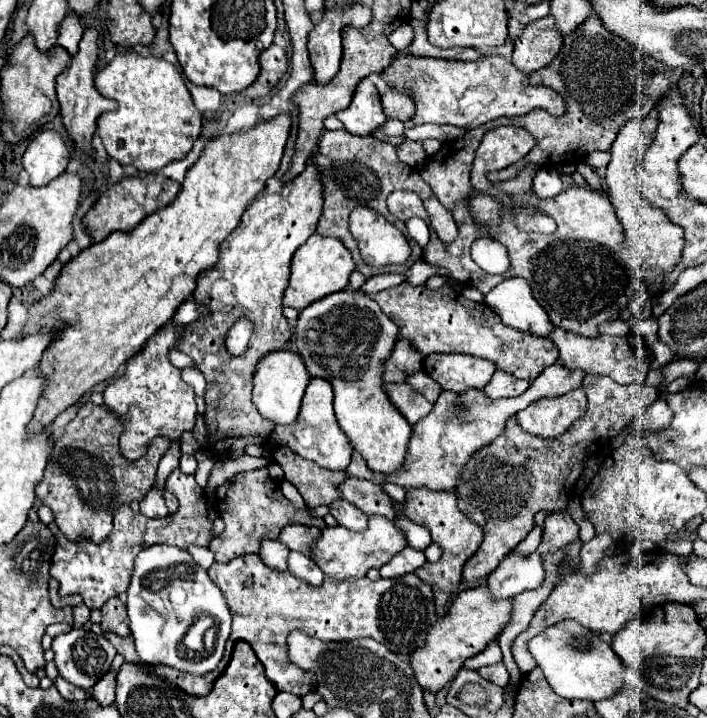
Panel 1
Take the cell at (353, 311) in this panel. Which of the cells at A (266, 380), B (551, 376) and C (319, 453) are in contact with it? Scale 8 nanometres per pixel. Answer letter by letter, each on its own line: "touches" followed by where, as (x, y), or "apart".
A: touches (303, 363)
B: touches (382, 471)
C: touches (334, 411)

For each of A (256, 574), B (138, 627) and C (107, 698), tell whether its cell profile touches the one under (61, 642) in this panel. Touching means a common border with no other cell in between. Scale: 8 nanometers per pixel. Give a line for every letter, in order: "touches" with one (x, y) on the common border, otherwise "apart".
A: touches (110, 642)
B: apart
C: touches (99, 680)

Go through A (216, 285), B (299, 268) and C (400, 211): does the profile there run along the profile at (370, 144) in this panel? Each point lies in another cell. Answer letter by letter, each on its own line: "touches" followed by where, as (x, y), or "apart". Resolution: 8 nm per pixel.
A: touches (322, 190)
B: touches (343, 245)
C: touches (412, 192)

